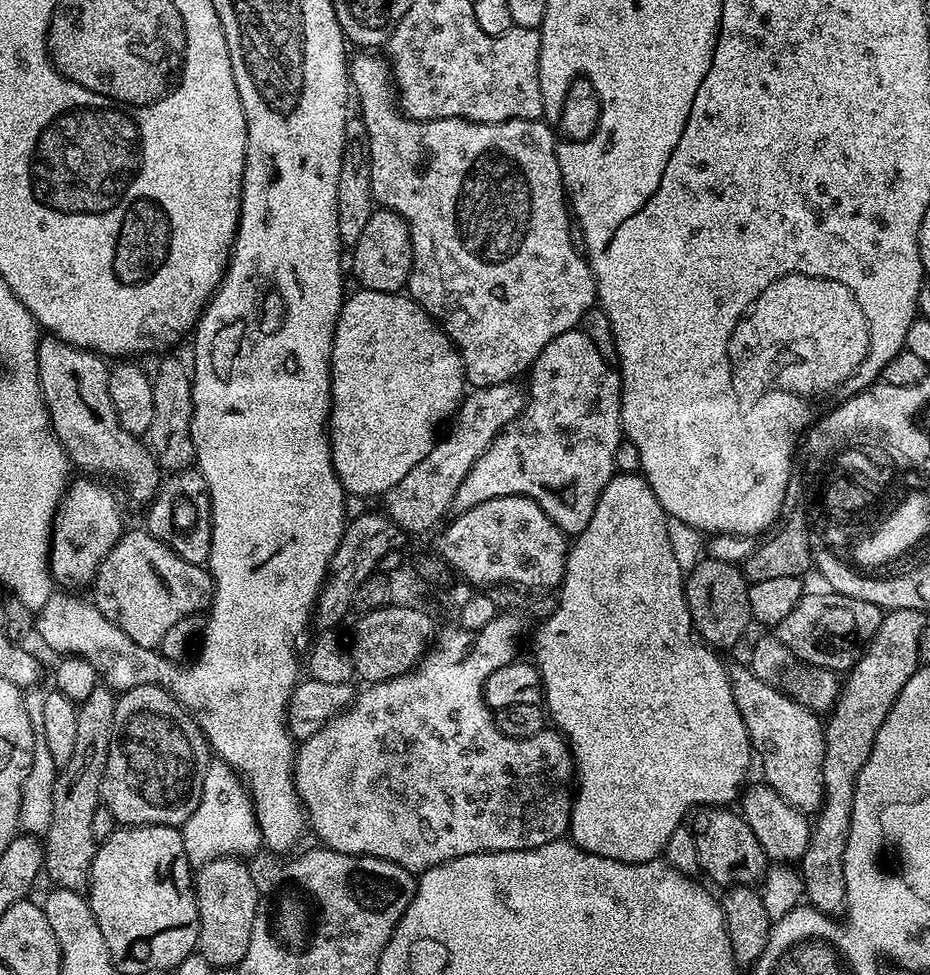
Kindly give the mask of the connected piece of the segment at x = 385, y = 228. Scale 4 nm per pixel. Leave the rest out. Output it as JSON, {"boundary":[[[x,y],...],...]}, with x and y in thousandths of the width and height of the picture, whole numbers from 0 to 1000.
{"boundary":[[[418,213],[401,216],[398,228],[389,236],[389,244],[377,255],[377,282],[385,285],[388,296],[398,299],[429,301],[438,292],[443,279],[443,245],[438,228]]]}

